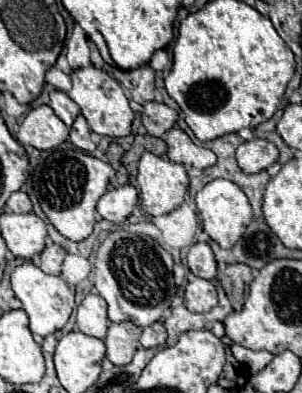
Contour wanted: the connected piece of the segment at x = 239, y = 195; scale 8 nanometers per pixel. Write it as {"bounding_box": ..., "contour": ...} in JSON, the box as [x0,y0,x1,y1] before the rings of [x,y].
{"bounding_box":[197,179,251,249],"contour":[[[215,179],[211,183],[207,183],[199,193],[197,193],[197,209],[203,221],[203,229],[205,233],[223,249],[231,249],[231,245],[235,245],[239,241],[239,237],[245,233],[247,225],[251,223],[251,205],[245,197],[245,193],[227,179]]]}

